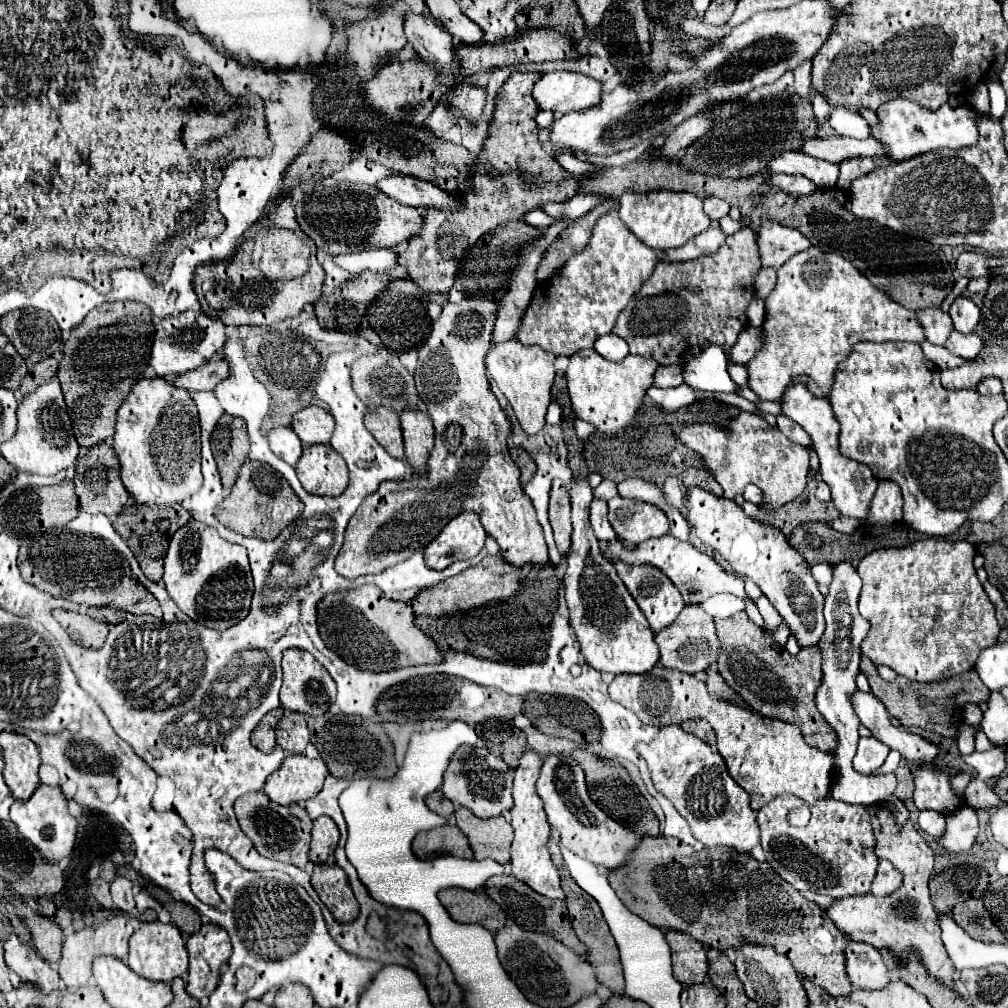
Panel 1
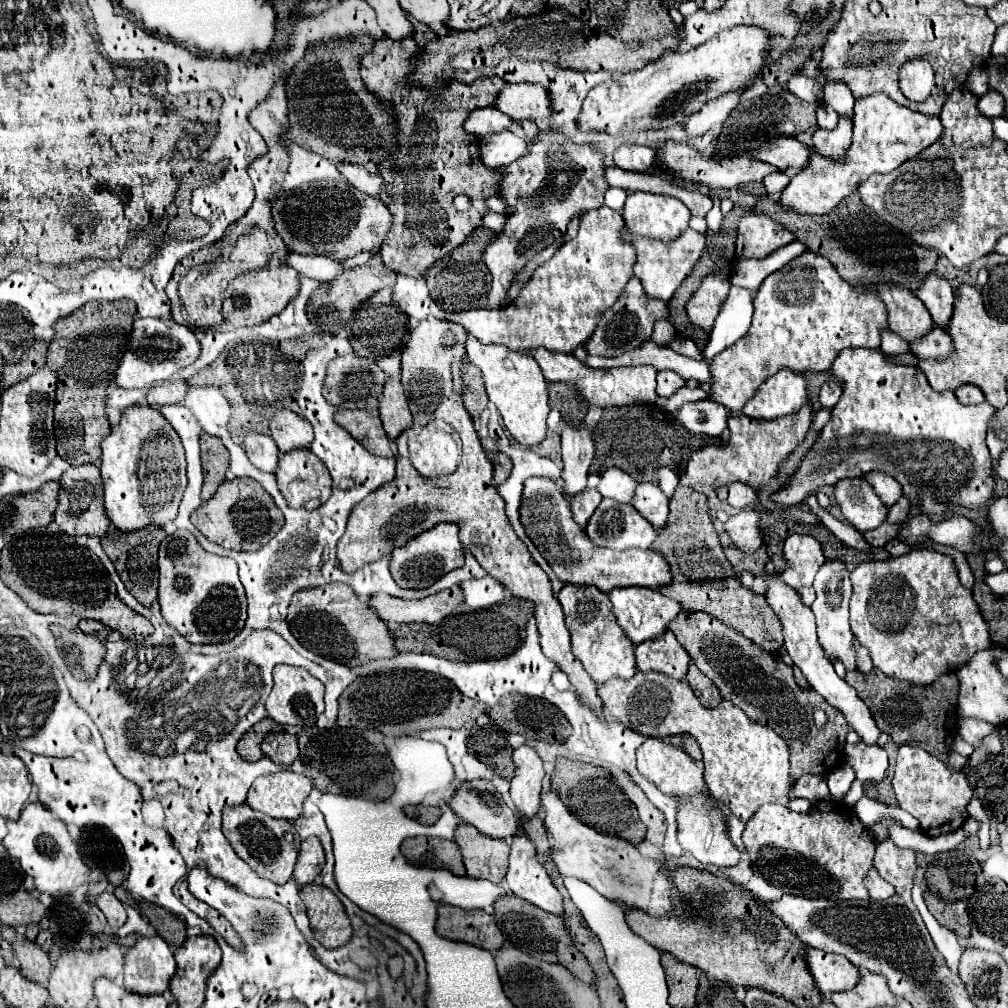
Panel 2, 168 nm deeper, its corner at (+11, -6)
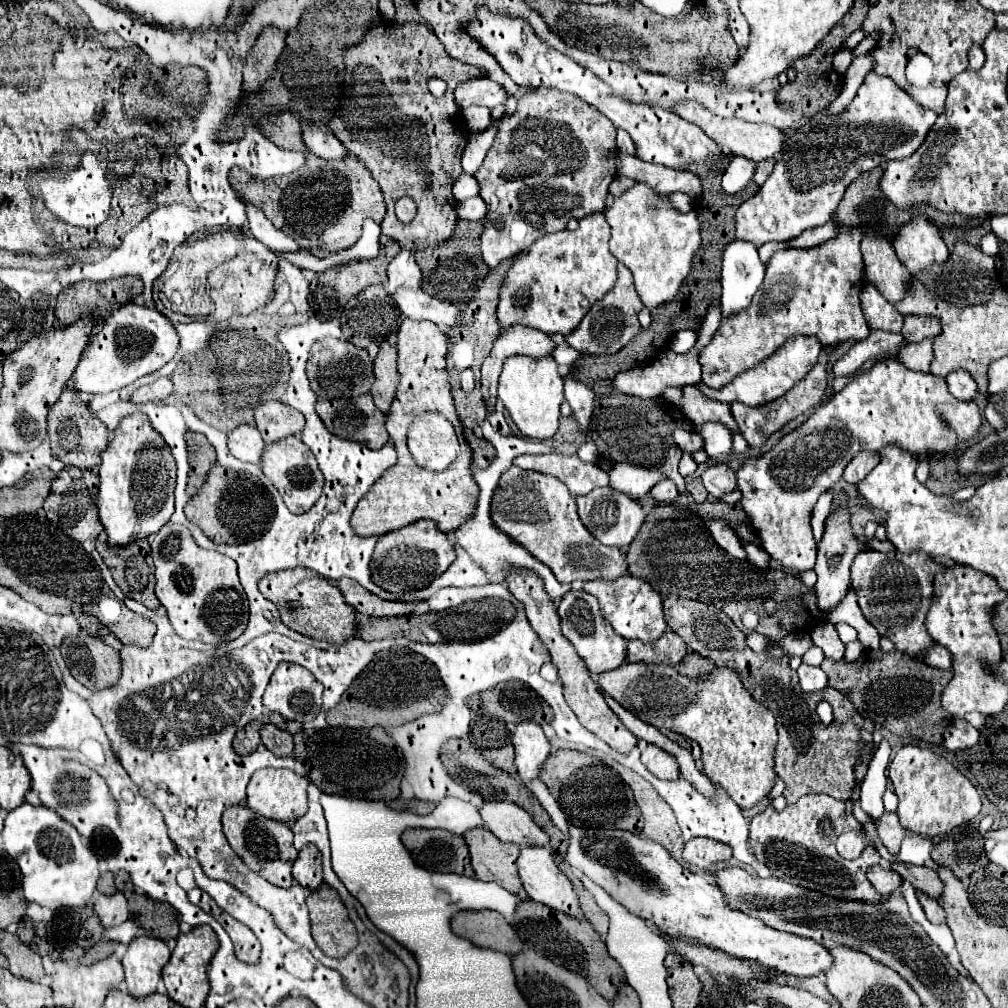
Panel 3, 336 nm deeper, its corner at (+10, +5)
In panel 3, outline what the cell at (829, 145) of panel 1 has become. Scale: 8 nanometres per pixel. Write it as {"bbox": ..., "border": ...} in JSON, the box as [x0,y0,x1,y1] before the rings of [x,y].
{"bbox":[673,103,783,161],"border":[[[685,103],[685,105],[677,105],[677,109],[673,109],[677,115],[681,115],[683,119],[699,125],[703,129],[703,133],[717,141],[721,145],[721,149],[737,153],[737,155],[745,155],[751,161],[763,161],[763,159],[773,159],[779,157],[783,153],[783,129],[777,129],[773,125],[757,125],[757,123],[747,123],[747,121],[739,121],[739,119],[721,119],[717,115],[713,115],[709,109],[705,109],[703,105],[697,103]]]}

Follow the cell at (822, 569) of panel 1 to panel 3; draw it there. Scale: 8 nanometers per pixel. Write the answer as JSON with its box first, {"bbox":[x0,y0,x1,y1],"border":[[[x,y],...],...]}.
{"bbox":[737,359,983,573],"border":[[[897,359],[879,361],[869,371],[855,375],[843,391],[839,391],[825,405],[821,405],[799,429],[785,435],[769,453],[759,459],[749,459],[739,467],[737,489],[743,491],[741,505],[747,511],[753,527],[757,529],[765,551],[777,563],[799,573],[809,571],[813,569],[817,555],[817,543],[813,539],[809,515],[817,503],[817,497],[841,479],[843,469],[859,451],[879,453],[889,445],[897,445],[899,449],[909,451],[917,459],[929,455],[931,477],[935,481],[943,481],[947,477],[949,453],[957,447],[957,443],[971,439],[981,429],[981,419],[983,415],[977,403],[953,397],[943,377],[911,371]]]}

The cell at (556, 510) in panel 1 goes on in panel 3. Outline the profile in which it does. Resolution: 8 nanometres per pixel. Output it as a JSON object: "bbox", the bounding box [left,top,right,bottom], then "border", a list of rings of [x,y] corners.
{"bbox":[493,467,629,583],"border":[[[513,467],[501,475],[501,485],[493,495],[493,521],[515,541],[525,545],[537,559],[549,565],[561,583],[573,581],[615,581],[629,573],[627,555],[619,547],[601,545],[581,523],[577,501],[557,477],[529,473]]]}

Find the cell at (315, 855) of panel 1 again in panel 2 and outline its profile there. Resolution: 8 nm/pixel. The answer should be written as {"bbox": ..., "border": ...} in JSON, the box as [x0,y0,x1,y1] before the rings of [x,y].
{"bbox":[294,838,324,888],"border":[[[308,838],[302,842],[300,846],[300,854],[298,854],[298,862],[294,868],[294,878],[298,888],[316,882],[316,878],[320,876],[322,868],[324,868],[324,850],[320,846],[318,838]]]}

